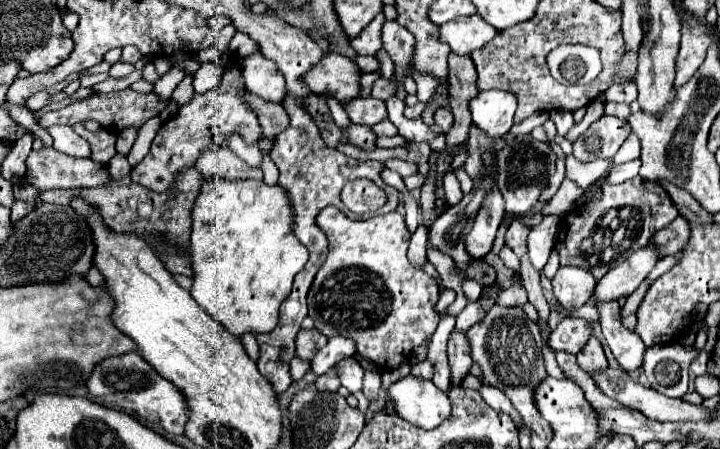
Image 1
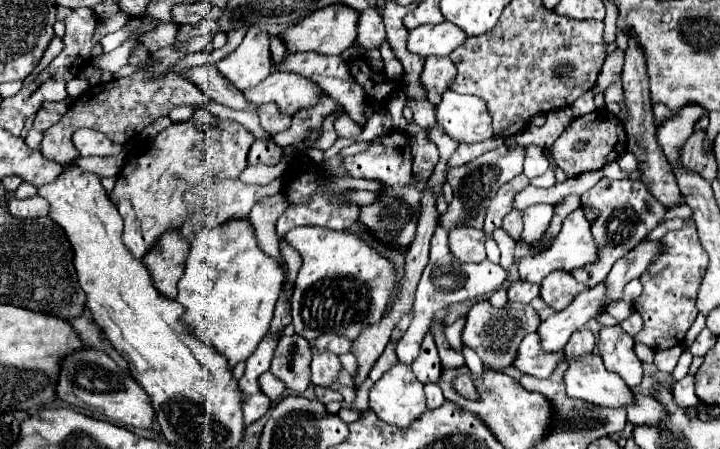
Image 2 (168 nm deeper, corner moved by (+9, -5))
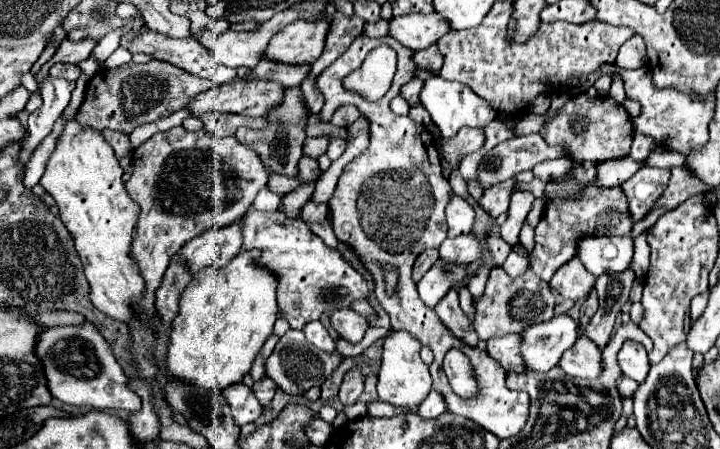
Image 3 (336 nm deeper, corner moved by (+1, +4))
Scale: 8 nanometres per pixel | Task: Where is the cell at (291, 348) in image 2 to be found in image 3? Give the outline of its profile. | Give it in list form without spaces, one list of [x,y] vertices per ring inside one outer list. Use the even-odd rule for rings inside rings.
[[[291,329],[279,339],[275,351],[271,353],[271,357],[265,363],[265,369],[267,369],[267,375],[279,385],[279,389],[283,389],[285,393],[291,393],[291,395],[303,395],[313,385],[323,385],[323,381],[333,373],[333,369],[339,367],[341,361],[343,361],[343,357],[339,353],[331,353],[331,355],[323,353],[305,339],[303,331]]]

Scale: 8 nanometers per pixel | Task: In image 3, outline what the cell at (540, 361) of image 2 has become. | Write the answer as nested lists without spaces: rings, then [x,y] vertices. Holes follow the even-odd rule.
[[[505,335],[487,341],[487,353],[497,359],[505,371],[525,371],[525,361],[521,359],[521,335]]]

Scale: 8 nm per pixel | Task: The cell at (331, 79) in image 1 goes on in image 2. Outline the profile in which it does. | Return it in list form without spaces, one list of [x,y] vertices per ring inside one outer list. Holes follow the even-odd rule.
[[[271,72],[261,84],[243,90],[243,96],[251,104],[261,106],[273,102],[277,104],[279,112],[295,114],[297,110],[309,104],[317,104],[323,92],[311,80],[303,80],[303,76],[291,76],[289,72],[287,74]]]

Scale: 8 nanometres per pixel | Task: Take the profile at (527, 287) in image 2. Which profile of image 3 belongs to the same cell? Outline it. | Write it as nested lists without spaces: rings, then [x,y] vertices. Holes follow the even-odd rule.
[[[573,161],[573,171],[565,177],[575,177],[583,185],[587,185],[583,197],[579,201],[561,201],[553,199],[547,201],[545,215],[535,227],[535,247],[533,247],[533,261],[531,269],[541,281],[551,281],[553,273],[575,257],[575,245],[577,239],[587,235],[627,235],[633,227],[627,211],[625,195],[621,193],[621,187],[599,187],[595,185],[595,163],[591,161]]]

